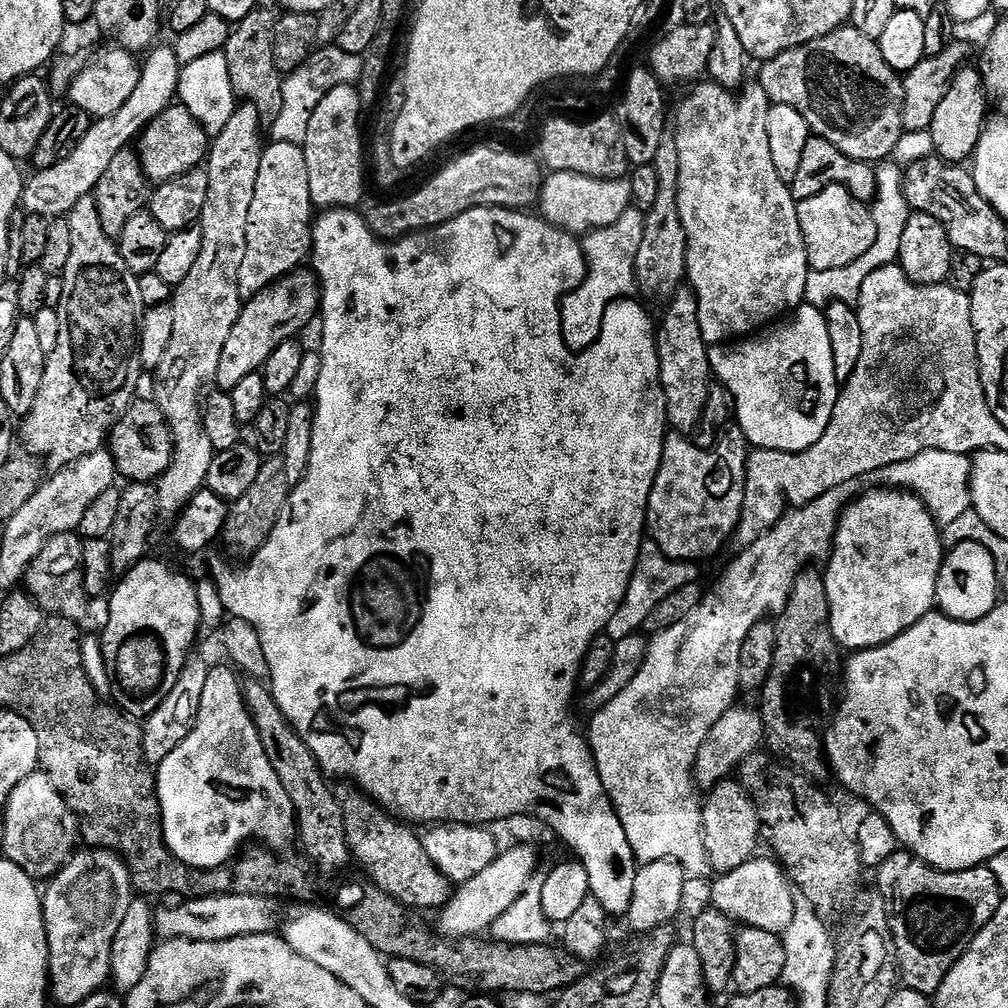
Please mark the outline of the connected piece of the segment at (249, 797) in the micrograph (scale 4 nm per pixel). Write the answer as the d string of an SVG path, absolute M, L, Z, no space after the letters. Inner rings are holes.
M209 667L206 687L202 690L198 714L190 734L182 746L178 746L178 750L163 760L154 772L156 797L160 803L158 822L164 827L166 846L177 860L189 868L201 870L225 867L249 842L259 842L273 850L284 850L280 848L286 847L291 840L293 843L296 832L296 812L292 808L290 794L282 790L278 774L274 774L274 766L270 766L270 758L266 758L266 750L262 750L262 738L244 701L241 679L239 681L237 673L228 668Z

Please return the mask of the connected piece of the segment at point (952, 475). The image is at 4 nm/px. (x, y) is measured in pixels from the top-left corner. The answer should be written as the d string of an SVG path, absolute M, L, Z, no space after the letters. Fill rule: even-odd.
M923 452L906 462L880 469L878 476L885 480L885 485L896 490L907 490L919 497L937 525L956 524L964 515L969 515L972 507L972 461L968 456L949 452Z

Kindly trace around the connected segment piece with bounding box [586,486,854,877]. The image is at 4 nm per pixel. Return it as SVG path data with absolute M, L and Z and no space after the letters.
M848 486L826 490L826 494L822 494L822 498L814 498L814 502L788 511L770 531L762 534L762 538L758 538L758 542L749 544L743 550L740 550L740 553L733 558L732 565L725 570L724 577L720 580L720 585L713 592L709 591L693 612L686 614L686 618L682 618L682 622L678 622L678 626L670 626L665 632L657 632L651 637L645 660L642 662L641 669L638 670L634 680L613 701L610 701L605 708L591 717L592 725L586 728L586 739L589 748L592 749L592 759L596 761L596 769L600 775L600 781L605 792L608 793L608 802L612 805L612 809L616 811L616 817L620 819L622 830L626 832L626 838L630 838L630 846L641 865L658 862L659 860L674 860L689 877L709 875L710 865L706 854L706 846L704 845L702 800L701 797L696 797L698 785L694 779L698 750L702 750L702 742L706 742L706 734L710 734L714 722L718 722L718 718L722 718L722 714L726 714L726 710L737 703L736 696L738 697L740 692L738 658L742 654L742 642L746 642L746 634L750 634L750 630L754 630L754 626L759 620L779 617L794 590L794 582L807 569L804 567L811 560L821 559L820 561L823 561L831 553L832 540L836 536L836 527L840 525L840 514L844 511L849 501L853 499L852 490Z

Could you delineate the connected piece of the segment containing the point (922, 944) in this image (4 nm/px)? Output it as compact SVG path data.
M898 850L893 856L886 858L886 862L882 862L875 876L880 883L879 895L888 913L890 944L894 949L899 979L907 991L920 992L929 998L935 997L946 974L950 974L958 958L966 954L974 938L987 926L990 918L994 918L1002 899L998 880L986 866L961 872L940 872L924 864L907 850Z

